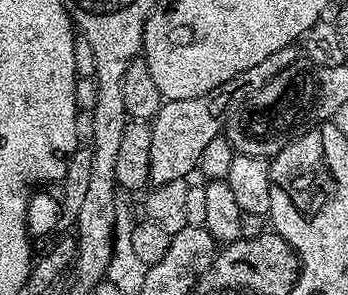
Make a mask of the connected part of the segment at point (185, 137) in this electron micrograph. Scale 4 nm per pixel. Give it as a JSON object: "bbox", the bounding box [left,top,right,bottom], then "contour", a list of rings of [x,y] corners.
{"bbox":[149,45,301,185],"contour":[[[289,45],[285,49],[271,51],[261,65],[253,65],[253,69],[245,69],[245,73],[237,73],[229,81],[225,81],[217,89],[197,97],[169,99],[164,102],[155,118],[150,120],[151,148],[149,149],[150,182],[158,185],[187,179],[190,171],[194,172],[199,165],[199,158],[204,149],[224,130],[229,116],[240,105],[246,104],[255,96],[257,89],[269,85],[277,73],[296,66],[300,62],[301,51],[298,46]]]}

